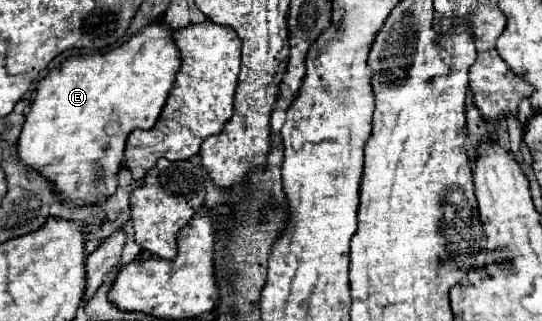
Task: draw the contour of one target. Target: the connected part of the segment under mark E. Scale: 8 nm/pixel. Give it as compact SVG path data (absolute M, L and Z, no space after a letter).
M154 22L150 26L146 26L144 30L140 30L138 34L134 34L126 44L122 44L120 48L108 52L108 54L94 54L94 56L74 56L74 58L68 58L64 60L58 68L50 70L46 74L46 78L42 82L38 82L38 88L36 88L36 98L32 100L32 106L30 106L30 114L26 116L26 122L24 122L24 128L22 128L22 134L20 134L20 140L18 140L18 156L20 156L20 162L24 166L30 166L34 168L36 172L40 172L40 176L44 176L52 186L54 186L54 192L58 194L58 200L62 204L68 204L72 208L80 208L80 206L92 206L92 204L98 204L100 198L108 198L112 196L112 192L116 192L116 174L120 172L120 168L124 166L124 144L126 144L126 138L132 130L136 128L142 128L142 130L150 130L164 104L166 104L166 98L168 98L168 92L172 90L174 86L174 76L180 68L180 52L176 48L176 44L172 42L172 32L168 28L164 28L162 22Z

